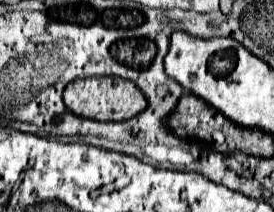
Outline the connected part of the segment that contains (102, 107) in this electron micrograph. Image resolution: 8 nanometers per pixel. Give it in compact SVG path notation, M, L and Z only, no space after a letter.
M112 75L84 77L70 81L68 87L64 89L64 103L74 115L96 121L124 121L146 109L146 97L142 95L142 91L132 81Z

